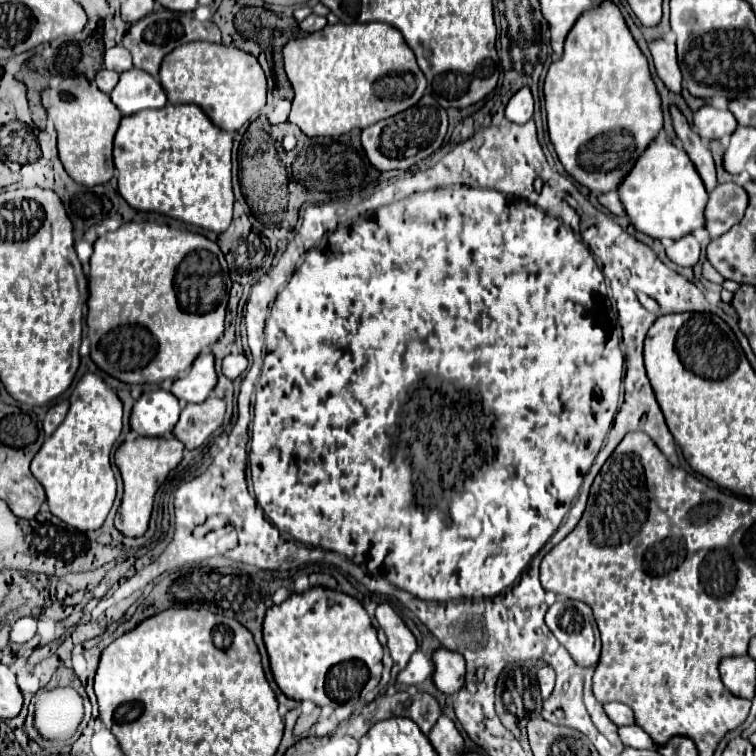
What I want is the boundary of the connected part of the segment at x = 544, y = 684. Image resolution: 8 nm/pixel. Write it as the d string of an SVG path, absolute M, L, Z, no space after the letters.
M543 665L537 671L537 681L539 681L539 689L541 689L543 699L547 699L551 695L551 691L553 691L553 685L555 685L555 671L553 671L553 667Z

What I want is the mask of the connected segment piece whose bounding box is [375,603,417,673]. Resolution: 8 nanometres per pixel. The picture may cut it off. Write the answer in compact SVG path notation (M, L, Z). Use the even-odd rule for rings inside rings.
M379 603L375 619L387 635L387 647L393 657L393 673L399 673L409 663L411 655L417 651L417 639L387 603Z

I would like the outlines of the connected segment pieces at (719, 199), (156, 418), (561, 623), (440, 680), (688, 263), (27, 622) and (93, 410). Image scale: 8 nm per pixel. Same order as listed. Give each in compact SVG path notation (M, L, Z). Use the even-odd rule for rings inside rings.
M723 183L713 189L705 209L705 229L711 233L711 237L719 237L739 223L747 203L747 191L737 183Z
M143 391L131 413L131 429L143 437L163 437L173 431L179 413L179 401L169 391Z
M559 599L547 609L545 623L577 665L597 665L601 639L589 605L581 601Z
M439 647L433 653L433 665L435 665L433 681L435 681L437 689L443 691L445 695L457 693L461 689L461 685L465 683L465 659L463 659L463 655L449 651L445 647Z
M687 235L679 241L675 241L667 249L667 257L679 267L695 267L697 261L699 261L699 255L701 255L699 241L693 235Z
M21 617L13 623L11 629L11 641L13 643L25 643L29 641L35 633L37 633L37 625L39 625L39 617Z
M87 373L71 393L71 407L57 431L45 439L31 461L31 473L43 485L53 515L79 531L99 529L115 501L115 473L111 469L111 449L121 433L123 403L107 383Z

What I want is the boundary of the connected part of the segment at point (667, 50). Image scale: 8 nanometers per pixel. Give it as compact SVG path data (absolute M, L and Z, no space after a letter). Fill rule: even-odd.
M661 39L661 41L651 43L649 49L653 55L653 63L655 63L655 71L657 71L659 79L667 85L669 91L681 93L681 71L677 65L675 43Z

